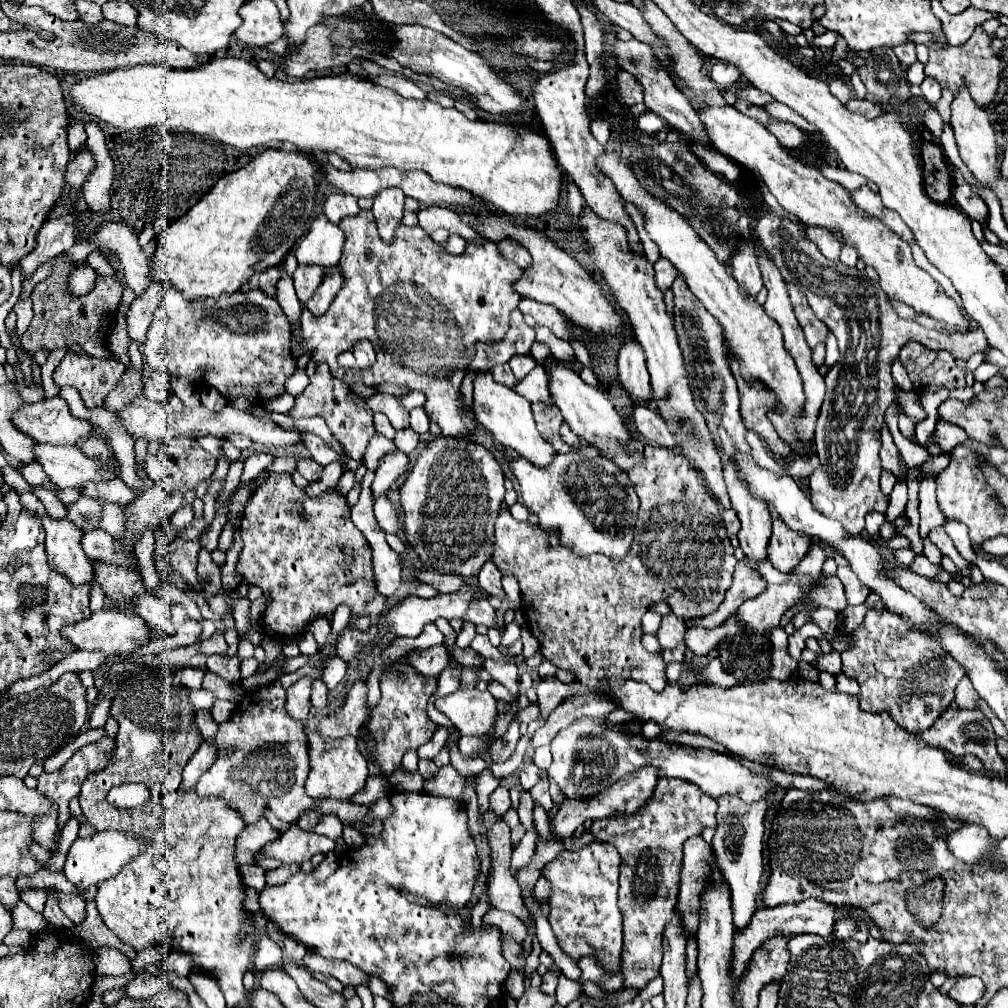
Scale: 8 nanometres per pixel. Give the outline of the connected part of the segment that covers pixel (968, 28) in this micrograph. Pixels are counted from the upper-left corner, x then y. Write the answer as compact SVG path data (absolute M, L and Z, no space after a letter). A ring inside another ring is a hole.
M966 8L962 14L956 14L956 16L940 12L938 18L942 22L946 46L964 44L970 38L970 34L974 32L976 26L980 26L984 20L990 20L997 16L998 14L994 12L984 12L984 10L976 10L976 8Z

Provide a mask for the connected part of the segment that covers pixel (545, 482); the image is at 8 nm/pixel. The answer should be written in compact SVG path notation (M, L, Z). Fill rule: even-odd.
M578 452L556 454L548 468L536 468L528 460L510 462L514 476L520 482L524 506L538 516L538 526L554 532L566 548L578 556L604 554L610 560L622 560L630 552L634 524L638 518L640 500L626 472L616 468L606 458L578 458Z

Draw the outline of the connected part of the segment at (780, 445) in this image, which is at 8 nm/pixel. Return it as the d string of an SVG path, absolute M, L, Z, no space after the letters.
M730 354L730 368L732 374L738 382L738 392L740 392L740 414L746 420L746 428L754 430L760 434L760 438L768 444L770 452L776 458L786 458L792 450L786 442L780 440L778 432L774 430L772 422L768 420L768 410L774 408L774 396L758 382L750 382L746 384L738 372L738 362L734 360L734 356Z

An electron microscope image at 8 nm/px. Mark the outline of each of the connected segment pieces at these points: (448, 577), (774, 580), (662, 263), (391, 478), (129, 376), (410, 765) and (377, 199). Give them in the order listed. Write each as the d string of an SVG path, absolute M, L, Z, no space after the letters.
M422 570L416 574L416 578L424 584L434 586L438 592L456 592L460 590L460 586L464 584L464 578L454 576L454 574L440 574L440 572L428 572Z
M760 560L758 562L758 570L768 580L768 584L782 584L786 580L786 576L782 572L778 572L768 560Z
M664 256L658 258L658 262L654 264L654 270L656 270L654 280L656 280L656 286L658 286L660 290L670 288L672 282L674 282L674 278L678 276L678 274L676 274L676 268L674 268L674 266L664 258Z
M402 452L386 454L376 468L376 476L372 482L372 496L388 494L388 488L406 472L406 468L408 468L406 454L402 454Z
M128 364L122 380L120 380L118 386L108 394L106 406L112 408L112 410L118 410L118 408L124 408L126 404L130 404L130 400L136 400L136 398L142 396L142 394L144 394L142 374Z
M408 750L408 752L404 754L402 766L404 766L404 770L410 772L410 774L414 774L414 772L418 770L418 754L416 754L416 750Z
M386 188L378 192L378 196L374 196L372 214L376 218L376 226L378 226L382 240L388 240L388 242L392 240L394 228L402 220L402 212L404 212L404 192L402 190Z

